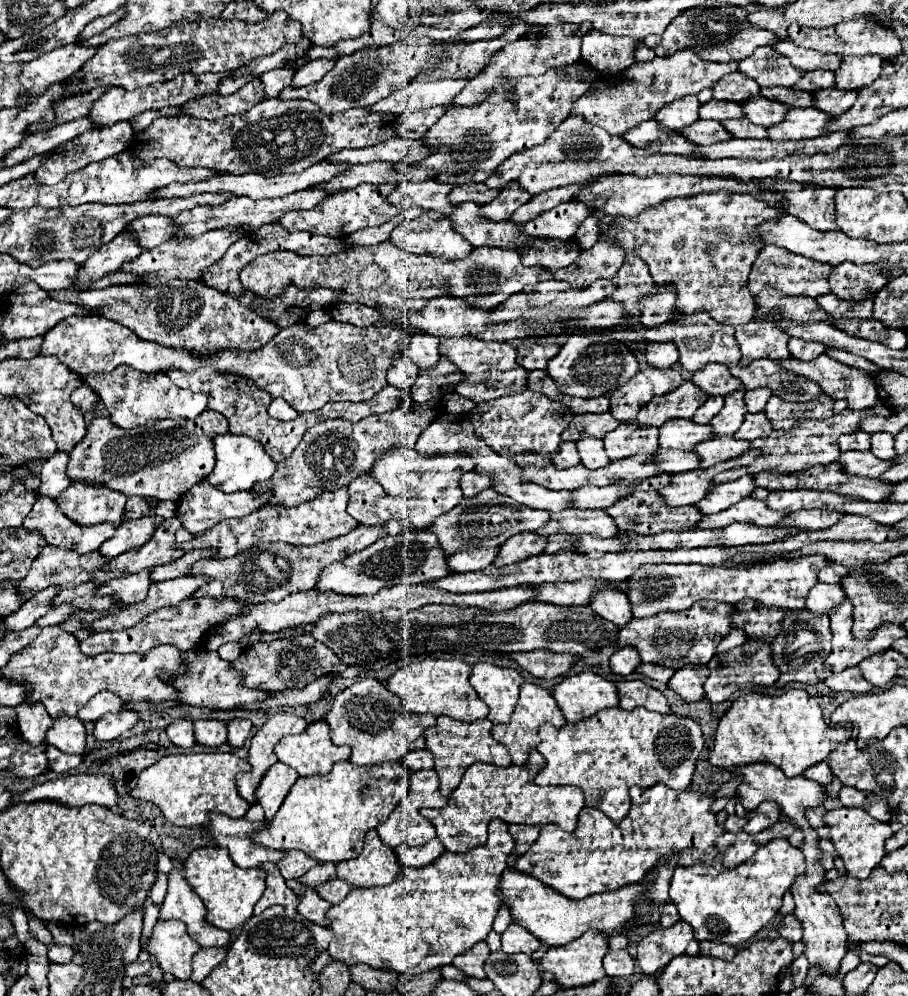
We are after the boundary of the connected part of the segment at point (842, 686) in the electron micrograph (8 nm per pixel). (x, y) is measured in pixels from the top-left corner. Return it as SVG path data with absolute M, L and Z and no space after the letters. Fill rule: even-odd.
M847 668L847 670L839 672L839 674L831 674L825 680L825 684L831 690L835 690L835 692L847 690L851 694L867 694L867 692L873 692L875 690L873 684L863 678L863 674L861 674L859 668Z

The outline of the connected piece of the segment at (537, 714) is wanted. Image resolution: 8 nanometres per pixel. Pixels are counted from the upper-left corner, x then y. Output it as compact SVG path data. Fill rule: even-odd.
M525 682L525 684L521 684L519 702L515 706L515 712L511 714L511 722L509 724L497 724L497 726L493 726L493 732L491 734L493 734L493 738L497 742L501 742L509 750L509 754L513 758L513 764L523 766L527 762L527 758L529 758L529 750L535 750L537 748L537 744L539 744L537 730L545 722L551 722L557 728L561 728L563 724L567 724L567 720L565 720L563 712L559 710L555 698L551 696L551 692L545 690L545 688L539 688L535 684L527 684Z

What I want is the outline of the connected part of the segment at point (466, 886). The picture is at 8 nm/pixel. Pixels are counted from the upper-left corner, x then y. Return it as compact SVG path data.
M491 820L489 840L485 846L477 846L475 850L467 850L463 854L443 852L425 868L401 866L397 878L387 886L353 888L341 904L327 910L327 918L331 920L329 928L333 932L333 940L327 948L327 960L343 962L349 968L355 964L367 964L371 968L391 970L405 976L415 976L451 964L457 954L467 952L491 932L493 918L501 906L497 886L513 848L515 842L511 840L507 824L501 820Z

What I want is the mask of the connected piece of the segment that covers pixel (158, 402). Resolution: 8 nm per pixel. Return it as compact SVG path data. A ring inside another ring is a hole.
M119 366L115 368L115 372L109 372L109 374L89 374L85 378L85 384L93 388L93 392L99 396L99 400L107 408L111 420L119 428L147 426L165 418L195 418L203 410L207 410L207 398L209 398L203 392L195 394L175 386L169 380L169 376L163 372L151 376L147 372L139 372L127 366Z

